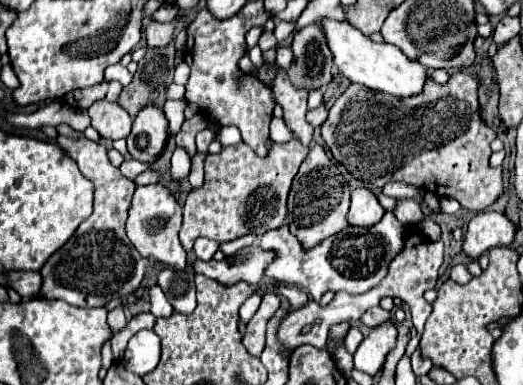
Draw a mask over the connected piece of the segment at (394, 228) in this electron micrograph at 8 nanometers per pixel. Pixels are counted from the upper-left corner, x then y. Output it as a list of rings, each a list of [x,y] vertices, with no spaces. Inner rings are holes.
[[[385,213],[383,219],[373,227],[347,227],[337,235],[323,239],[311,249],[303,249],[299,239],[291,235],[289,227],[265,233],[259,241],[263,251],[273,251],[275,259],[267,265],[265,275],[275,281],[297,285],[311,293],[311,299],[319,303],[327,291],[347,291],[347,293],[365,293],[375,287],[385,275],[391,257],[403,247],[403,225],[395,219],[393,213]]]

